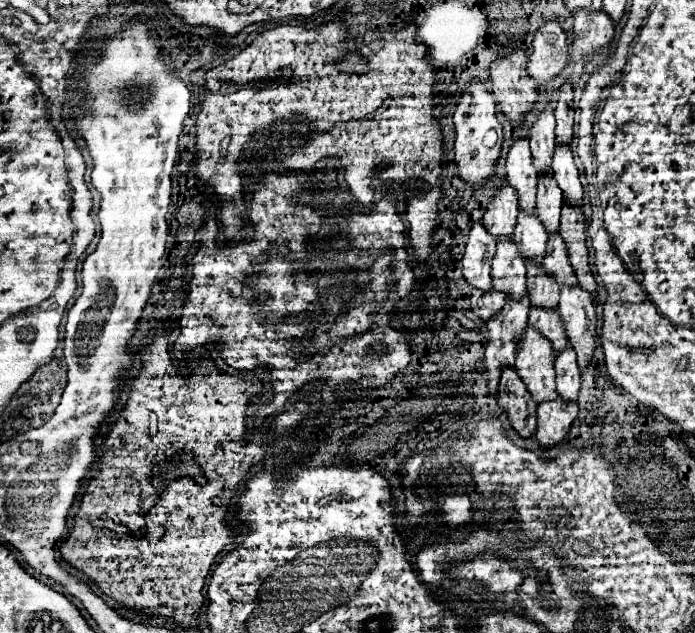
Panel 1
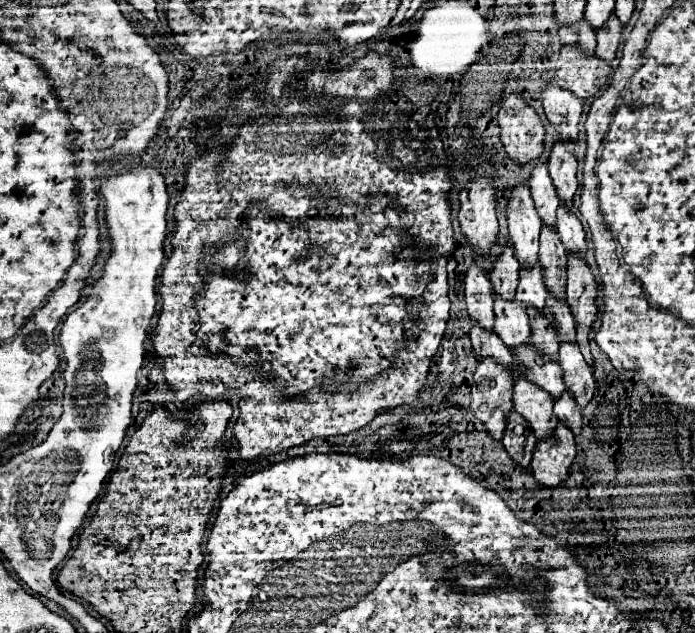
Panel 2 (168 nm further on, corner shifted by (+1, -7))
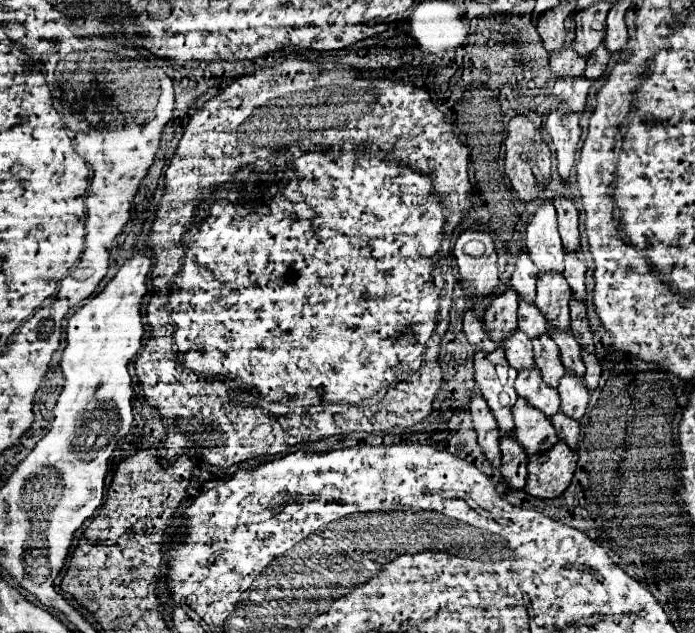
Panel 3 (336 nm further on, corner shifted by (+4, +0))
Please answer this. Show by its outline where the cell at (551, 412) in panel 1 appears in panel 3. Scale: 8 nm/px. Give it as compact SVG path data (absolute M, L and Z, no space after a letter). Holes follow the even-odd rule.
M558 440L548 452L532 454L528 462L526 492L536 498L560 496L576 470L578 452L572 450L564 440Z

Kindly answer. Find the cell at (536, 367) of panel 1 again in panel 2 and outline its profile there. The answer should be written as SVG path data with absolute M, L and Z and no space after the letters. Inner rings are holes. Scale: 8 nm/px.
M517 379L513 387L513 409L527 421L537 441L551 439L557 427L557 419L547 391L539 389L527 379Z

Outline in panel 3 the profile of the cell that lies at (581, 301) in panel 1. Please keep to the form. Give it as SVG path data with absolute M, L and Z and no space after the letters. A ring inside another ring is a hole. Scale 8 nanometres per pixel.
M568 370L560 378L558 394L560 394L560 400L562 400L560 410L568 412L568 416L572 416L574 420L580 420L584 416L584 410L586 410L588 398L590 398L590 390L586 386L586 380L580 378L576 372Z

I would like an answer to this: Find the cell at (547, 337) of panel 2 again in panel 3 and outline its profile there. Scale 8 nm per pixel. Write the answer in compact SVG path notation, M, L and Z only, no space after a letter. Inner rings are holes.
M540 334L532 340L532 344L534 344L534 364L542 370L544 382L556 388L560 376L564 376L564 366L556 342L550 336Z

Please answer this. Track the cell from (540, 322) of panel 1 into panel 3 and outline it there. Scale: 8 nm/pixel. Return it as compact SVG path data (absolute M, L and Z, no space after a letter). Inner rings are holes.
M536 366L520 370L514 386L516 386L518 396L526 398L532 406L546 412L546 416L552 416L552 412L558 412L558 408L560 408L558 390L548 386L542 380L542 374L540 374L540 370Z

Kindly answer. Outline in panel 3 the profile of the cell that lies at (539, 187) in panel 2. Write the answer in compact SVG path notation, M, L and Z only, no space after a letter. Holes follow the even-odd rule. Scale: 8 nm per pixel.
M542 200L526 228L526 244L532 256L532 262L538 266L538 272L564 268L564 246L558 234L556 210L552 202Z

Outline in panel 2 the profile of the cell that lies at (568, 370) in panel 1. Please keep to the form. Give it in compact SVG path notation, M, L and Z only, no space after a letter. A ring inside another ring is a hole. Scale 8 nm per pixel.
M565 391L561 395L561 399L555 401L555 415L565 427L569 427L573 431L573 435L581 433L581 427L583 427L581 425L581 409L577 407L577 403L569 391Z

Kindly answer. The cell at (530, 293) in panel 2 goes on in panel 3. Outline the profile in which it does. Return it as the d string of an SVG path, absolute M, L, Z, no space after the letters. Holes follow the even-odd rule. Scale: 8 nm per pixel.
M520 298L520 310L518 310L518 328L528 332L530 338L540 336L546 332L546 320L540 308L536 308L534 302L526 302Z

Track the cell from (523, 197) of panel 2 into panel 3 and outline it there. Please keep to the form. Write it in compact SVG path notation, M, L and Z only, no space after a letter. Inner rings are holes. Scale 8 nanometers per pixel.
M526 248L518 250L516 252L516 264L514 264L514 274L512 274L512 288L516 288L518 296L528 300L528 302L534 302L534 294L536 294L536 266L534 262L530 260L530 254Z

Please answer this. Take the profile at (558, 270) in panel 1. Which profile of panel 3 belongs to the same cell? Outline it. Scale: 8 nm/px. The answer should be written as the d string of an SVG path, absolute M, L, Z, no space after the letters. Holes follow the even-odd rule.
M548 326L548 336L558 344L560 348L560 358L562 358L562 364L566 368L572 368L576 374L584 374L584 364L582 364L582 354L580 354L580 344L576 342L576 338L566 332L566 330L560 330L556 326Z

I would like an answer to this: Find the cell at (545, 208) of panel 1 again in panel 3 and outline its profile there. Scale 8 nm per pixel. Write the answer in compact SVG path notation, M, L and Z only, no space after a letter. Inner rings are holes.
M544 272L536 282L536 306L544 312L548 324L556 324L558 328L570 328L570 286L560 272Z

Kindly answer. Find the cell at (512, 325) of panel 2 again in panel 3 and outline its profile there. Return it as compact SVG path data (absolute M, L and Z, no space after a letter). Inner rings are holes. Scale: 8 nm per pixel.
M516 328L512 334L508 334L500 346L504 348L506 356L508 356L508 362L520 370L520 368L532 368L534 366L534 354L532 354L532 342L530 338L520 330Z

